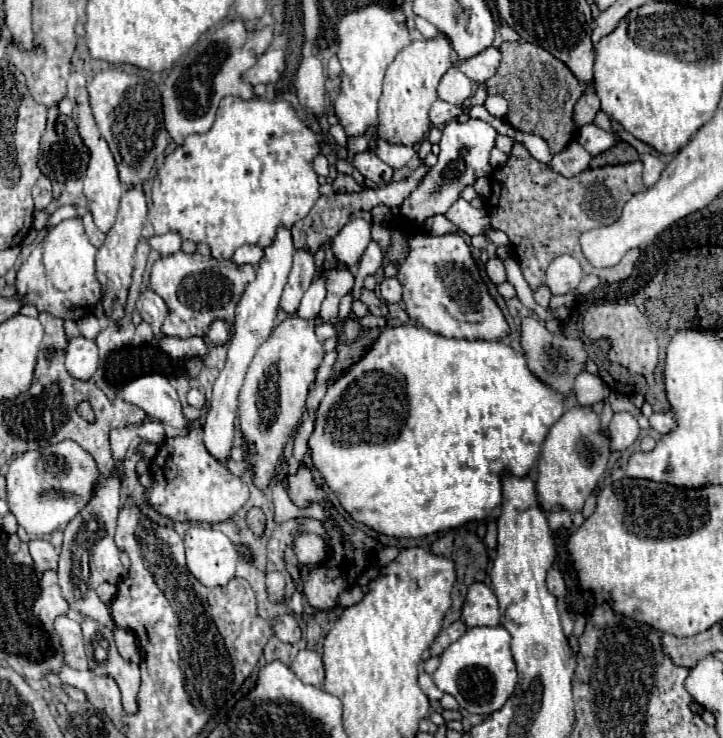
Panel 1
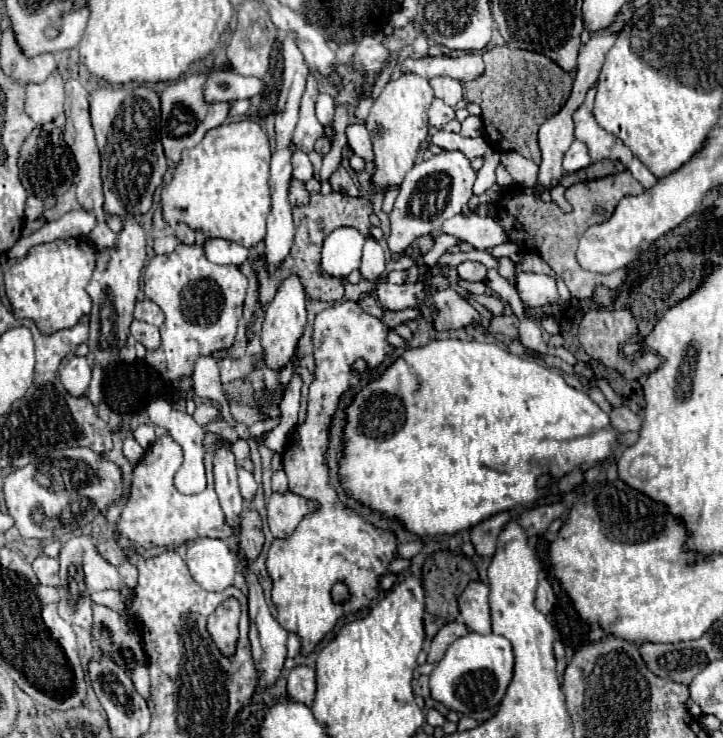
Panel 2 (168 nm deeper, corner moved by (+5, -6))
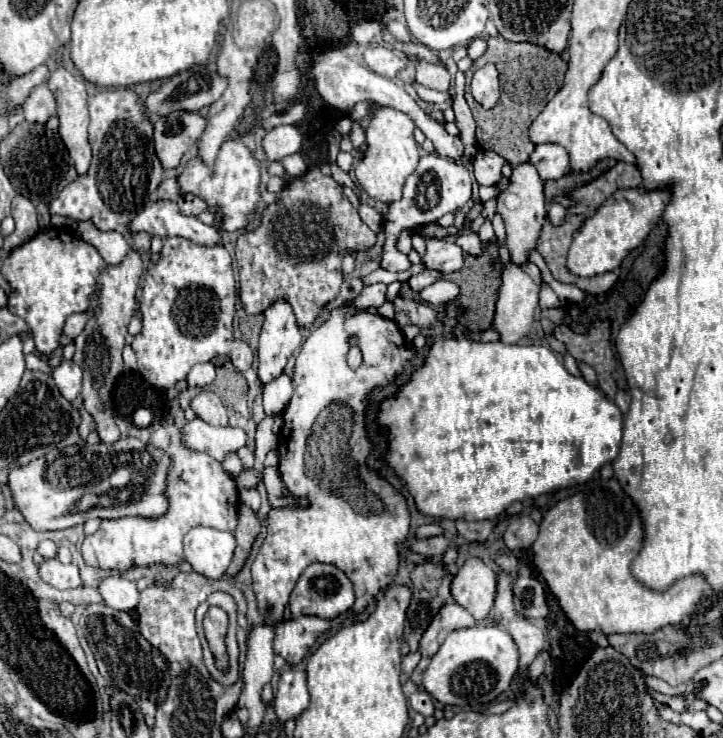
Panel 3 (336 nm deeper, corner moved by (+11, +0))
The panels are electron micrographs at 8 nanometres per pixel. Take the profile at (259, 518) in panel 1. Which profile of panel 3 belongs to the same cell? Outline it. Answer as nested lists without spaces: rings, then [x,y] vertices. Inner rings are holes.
[[[241,504],[239,508],[239,524],[235,528],[235,538],[237,538],[237,548],[235,548],[235,558],[231,560],[229,568],[227,568],[227,578],[233,578],[245,564],[245,560],[249,558],[249,552],[251,552],[251,546],[255,542],[255,538],[259,536],[259,530],[261,530],[261,524],[259,524],[259,518],[255,516],[255,512]]]

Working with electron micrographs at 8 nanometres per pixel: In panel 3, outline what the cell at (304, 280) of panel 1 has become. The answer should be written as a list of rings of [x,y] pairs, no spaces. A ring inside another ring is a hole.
[[[285,300],[273,304],[265,312],[265,324],[259,340],[259,368],[261,384],[267,384],[283,374],[289,356],[301,344],[301,330],[297,328],[293,310]]]

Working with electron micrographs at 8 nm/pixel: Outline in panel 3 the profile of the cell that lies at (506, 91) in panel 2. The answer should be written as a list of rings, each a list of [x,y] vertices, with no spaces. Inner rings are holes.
[[[503,36],[489,38],[487,52],[479,60],[475,60],[473,66],[465,72],[465,100],[477,122],[477,146],[481,150],[497,152],[513,166],[523,164],[535,148],[533,142],[529,140],[529,124],[537,118],[537,114],[545,108],[545,104],[557,94],[557,90],[563,84],[565,70],[567,70],[567,64],[561,60],[561,56],[555,52],[549,52],[547,48],[541,48],[529,42],[515,44],[515,42],[505,40]],[[485,62],[495,62],[501,74],[501,100],[491,110],[481,108],[473,100],[470,90],[473,72],[481,68]]]

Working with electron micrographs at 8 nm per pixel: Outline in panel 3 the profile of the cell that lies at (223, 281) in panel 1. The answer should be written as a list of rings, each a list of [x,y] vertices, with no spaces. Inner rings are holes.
[[[165,238],[163,250],[157,264],[145,274],[143,286],[143,330],[133,338],[133,350],[137,354],[139,374],[157,390],[173,388],[179,380],[185,380],[189,370],[199,362],[211,362],[215,356],[231,358],[233,366],[241,372],[249,370],[253,364],[253,350],[247,342],[233,338],[233,318],[235,318],[237,286],[233,278],[231,256],[223,244],[201,246],[187,238]]]

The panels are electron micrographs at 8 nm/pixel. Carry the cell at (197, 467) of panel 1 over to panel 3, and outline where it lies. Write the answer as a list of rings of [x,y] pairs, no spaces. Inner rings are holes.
[[[161,426],[149,442],[173,456],[173,468],[169,472],[169,512],[161,520],[137,520],[131,516],[125,520],[103,520],[99,530],[83,540],[81,554],[87,566],[119,572],[135,566],[177,566],[183,560],[183,534],[191,528],[209,526],[229,532],[235,530],[239,492],[235,480],[223,466],[209,454],[187,448],[177,426]]]

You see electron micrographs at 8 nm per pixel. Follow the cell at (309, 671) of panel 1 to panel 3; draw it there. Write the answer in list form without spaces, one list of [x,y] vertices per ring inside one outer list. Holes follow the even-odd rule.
[[[285,670],[281,672],[279,686],[275,692],[275,714],[281,722],[295,720],[305,708],[309,706],[309,692],[307,692],[307,676],[301,670]]]

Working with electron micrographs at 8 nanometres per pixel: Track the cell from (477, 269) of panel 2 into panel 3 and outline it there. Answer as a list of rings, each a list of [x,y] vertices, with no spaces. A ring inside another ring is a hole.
[[[427,236],[425,238],[425,254],[421,256],[421,264],[427,270],[439,272],[455,272],[463,264],[463,250],[453,244],[451,240],[437,240]]]

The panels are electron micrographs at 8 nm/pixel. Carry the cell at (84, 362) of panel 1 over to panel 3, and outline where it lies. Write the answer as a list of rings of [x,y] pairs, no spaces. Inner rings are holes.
[[[63,360],[53,372],[53,380],[55,380],[55,384],[65,400],[73,402],[79,396],[79,392],[81,392],[81,368],[77,364],[73,364],[73,360]]]

